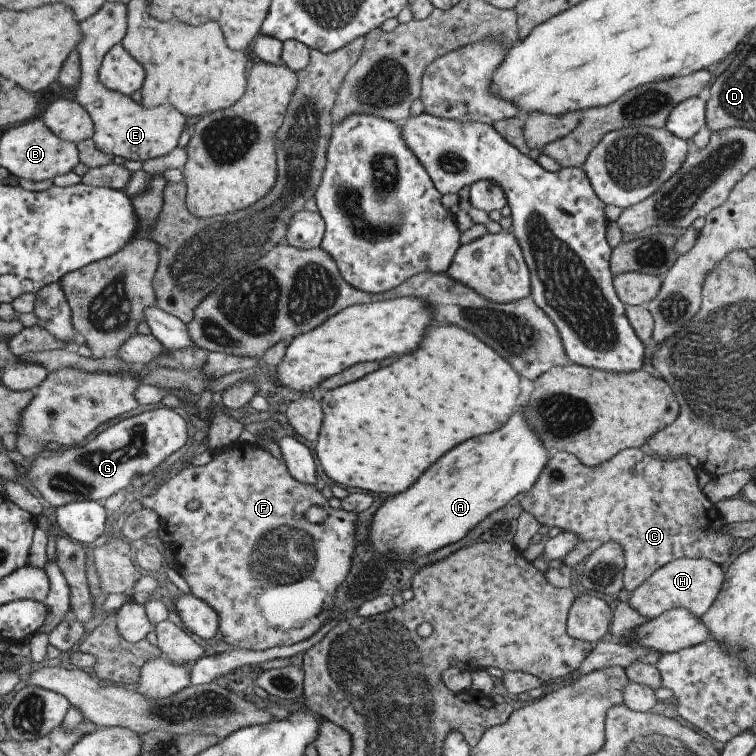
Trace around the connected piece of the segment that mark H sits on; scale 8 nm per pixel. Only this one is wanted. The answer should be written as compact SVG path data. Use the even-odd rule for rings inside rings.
M681 558L673 560L651 574L639 584L627 598L629 608L633 608L643 618L653 619L673 608L685 608L689 614L700 618L709 610L713 600L721 590L724 573L715 562L703 558Z

